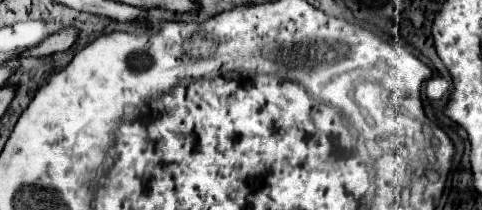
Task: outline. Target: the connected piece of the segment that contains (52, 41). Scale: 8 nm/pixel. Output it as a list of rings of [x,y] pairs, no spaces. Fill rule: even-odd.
[[[61,30],[53,36],[49,36],[45,42],[41,42],[39,46],[23,52],[23,56],[47,56],[47,54],[55,54],[61,50],[67,50],[77,38],[77,30]]]

